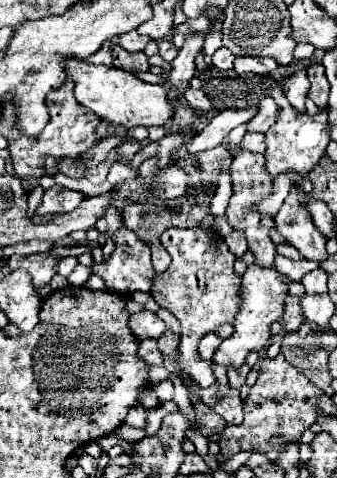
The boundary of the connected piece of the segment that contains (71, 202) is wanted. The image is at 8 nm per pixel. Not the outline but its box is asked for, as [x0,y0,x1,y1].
[36,188,84,216]

